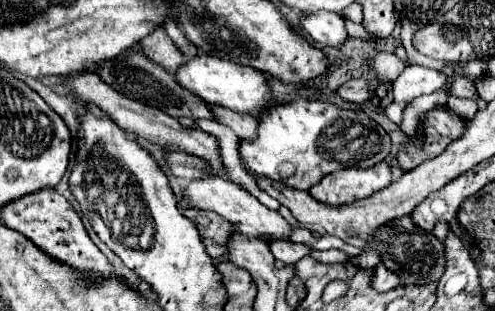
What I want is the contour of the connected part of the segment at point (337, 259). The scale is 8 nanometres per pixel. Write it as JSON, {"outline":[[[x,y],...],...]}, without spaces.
{"outline":[[[331,249],[331,251],[315,251],[311,257],[315,257],[321,263],[345,263],[351,259],[351,255],[347,255],[341,249]]]}

